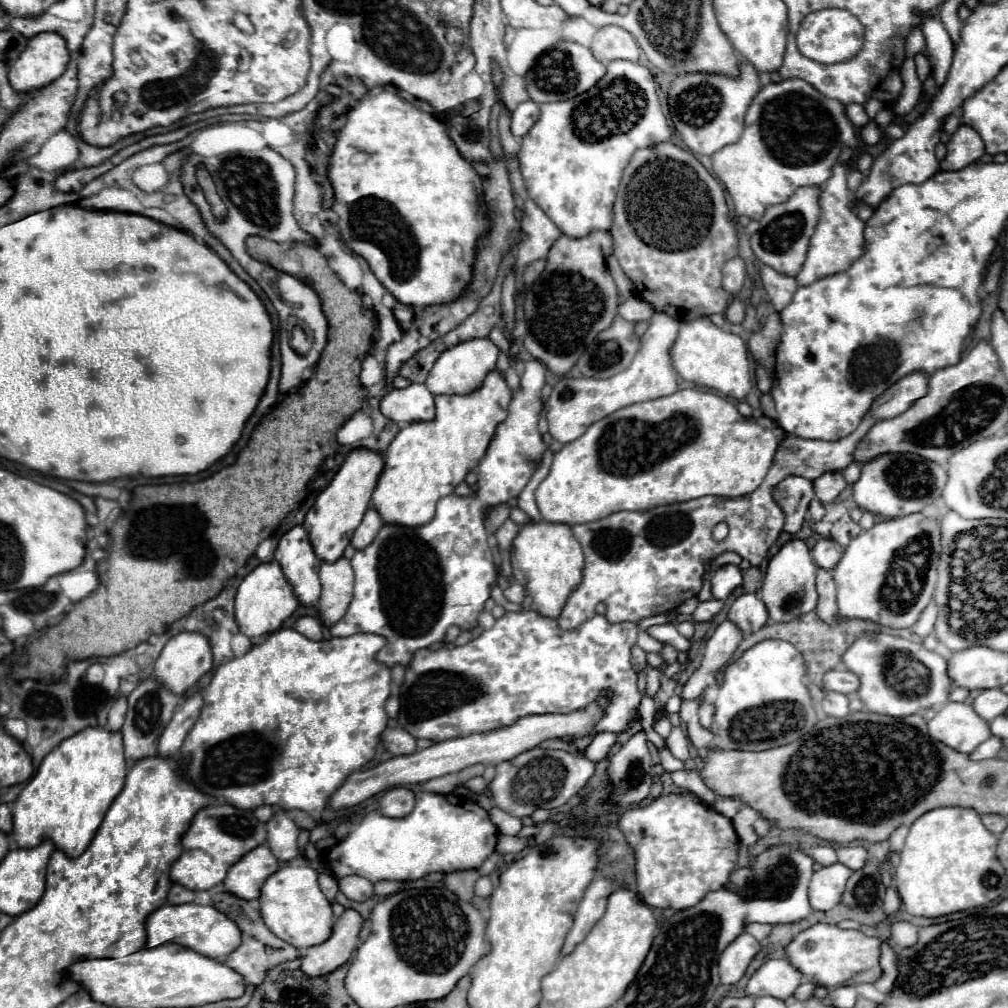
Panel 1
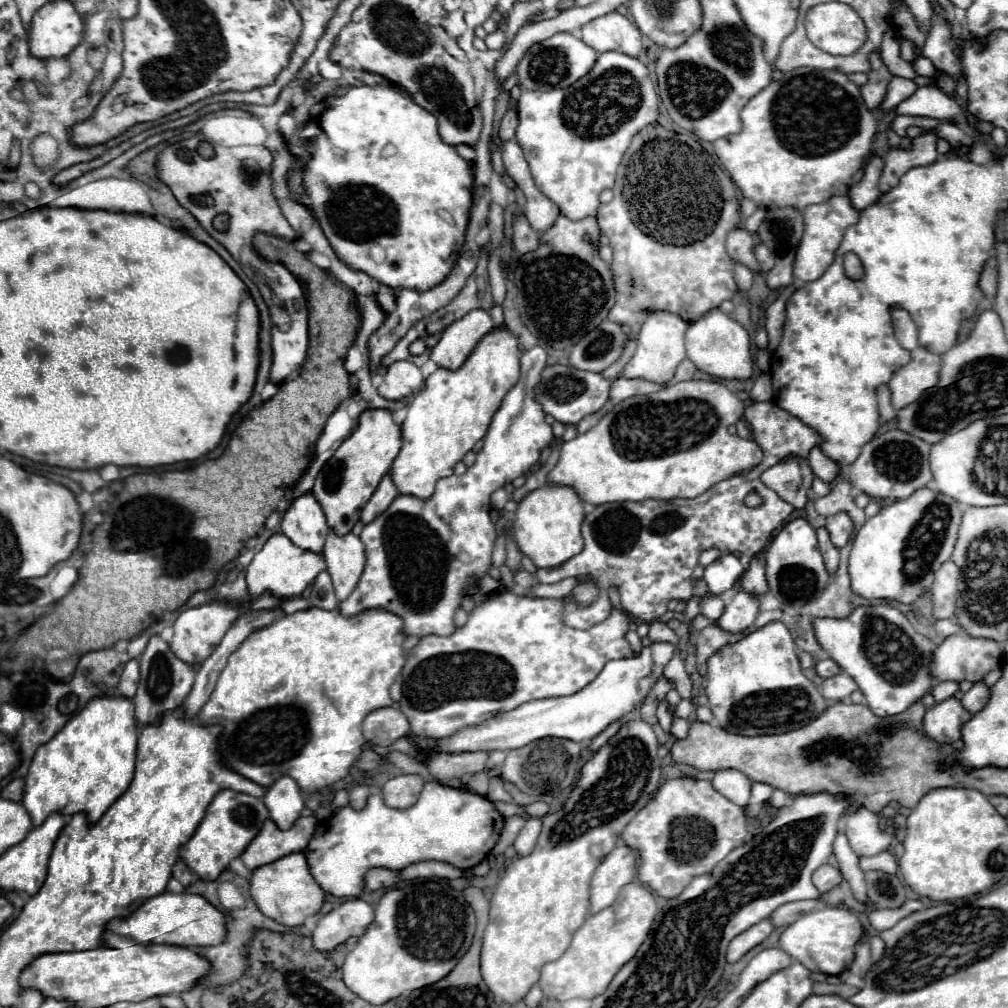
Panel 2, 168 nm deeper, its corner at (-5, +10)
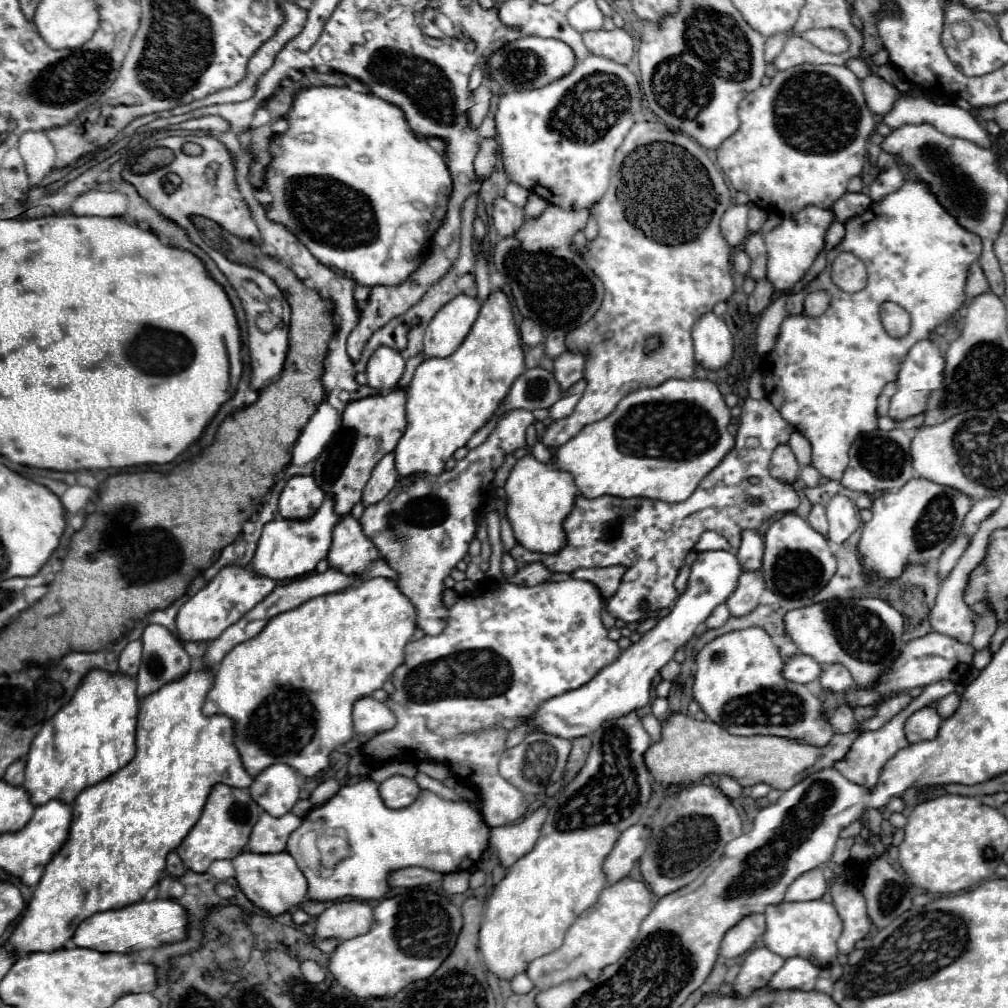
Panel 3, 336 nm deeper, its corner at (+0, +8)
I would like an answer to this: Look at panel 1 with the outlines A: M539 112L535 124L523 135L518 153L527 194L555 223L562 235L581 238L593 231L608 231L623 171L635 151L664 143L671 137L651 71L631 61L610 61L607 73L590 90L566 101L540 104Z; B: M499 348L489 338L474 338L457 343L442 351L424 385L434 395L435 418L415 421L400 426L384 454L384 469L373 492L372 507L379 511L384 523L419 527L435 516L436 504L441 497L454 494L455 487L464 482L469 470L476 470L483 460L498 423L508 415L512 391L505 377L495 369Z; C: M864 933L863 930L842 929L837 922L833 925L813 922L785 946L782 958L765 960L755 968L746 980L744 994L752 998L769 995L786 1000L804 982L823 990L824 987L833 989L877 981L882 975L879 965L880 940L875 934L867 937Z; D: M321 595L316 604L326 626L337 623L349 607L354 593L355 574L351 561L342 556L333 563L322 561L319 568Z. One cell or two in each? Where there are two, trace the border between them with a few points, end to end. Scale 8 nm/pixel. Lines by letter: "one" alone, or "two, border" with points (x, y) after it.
A: one
B: two, border (494, 369), (484, 377), (477, 388), (469, 392), (464, 394), (434, 395)
C: two, border (783, 957), (800, 974), (803, 982)
D: one

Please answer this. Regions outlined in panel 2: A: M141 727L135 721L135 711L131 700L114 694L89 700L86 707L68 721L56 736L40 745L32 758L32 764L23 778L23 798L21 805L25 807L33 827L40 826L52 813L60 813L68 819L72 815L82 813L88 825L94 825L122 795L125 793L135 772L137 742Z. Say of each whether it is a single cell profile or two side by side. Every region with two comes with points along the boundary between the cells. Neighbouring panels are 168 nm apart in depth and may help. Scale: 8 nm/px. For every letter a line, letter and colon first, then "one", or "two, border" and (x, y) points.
A: one

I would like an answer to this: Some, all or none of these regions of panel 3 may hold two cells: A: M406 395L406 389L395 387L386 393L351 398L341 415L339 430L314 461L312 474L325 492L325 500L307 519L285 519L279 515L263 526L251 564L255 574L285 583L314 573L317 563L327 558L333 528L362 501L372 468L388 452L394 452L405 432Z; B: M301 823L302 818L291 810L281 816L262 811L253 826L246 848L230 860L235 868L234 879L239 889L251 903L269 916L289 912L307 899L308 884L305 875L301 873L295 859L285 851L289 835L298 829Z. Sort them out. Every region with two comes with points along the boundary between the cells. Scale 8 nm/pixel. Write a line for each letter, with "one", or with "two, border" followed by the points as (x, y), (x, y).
A: two, border (326, 496), (330, 495), (333, 498), (334, 509), (342, 515)
B: two, border (245, 849), (261, 853), (284, 851)

